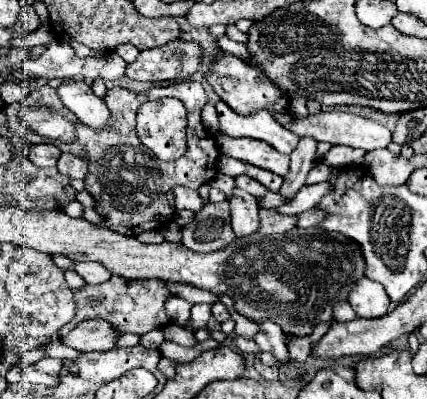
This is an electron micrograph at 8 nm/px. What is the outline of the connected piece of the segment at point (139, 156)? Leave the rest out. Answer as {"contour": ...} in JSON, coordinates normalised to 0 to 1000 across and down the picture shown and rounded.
{"contour":[[[436,201],[410,211],[405,241],[426,251],[440,296],[440,376],[426,396],[407,406],[365,401],[319,341],[319,281],[342,251],[368,251],[391,243],[391,218],[361,218],[342,231],[304,231],[295,221],[253,226],[244,256],[258,271],[258,301],[244,326],[211,331],[197,311],[183,321],[183,346],[173,361],[141,366],[145,381],[183,386],[201,376],[211,396],[211,426],[197,446],[201,476],[225,501],[225,531],[244,541],[239,566],[281,581],[290,591],[323,591],[337,576],[375,576],[389,556],[403,551],[407,526],[393,511],[389,486],[403,466],[422,461],[436,471],[468,471],[487,461],[511,436],[511,371],[501,341],[473,316],[473,271],[482,261],[478,221],[464,206]]]}

